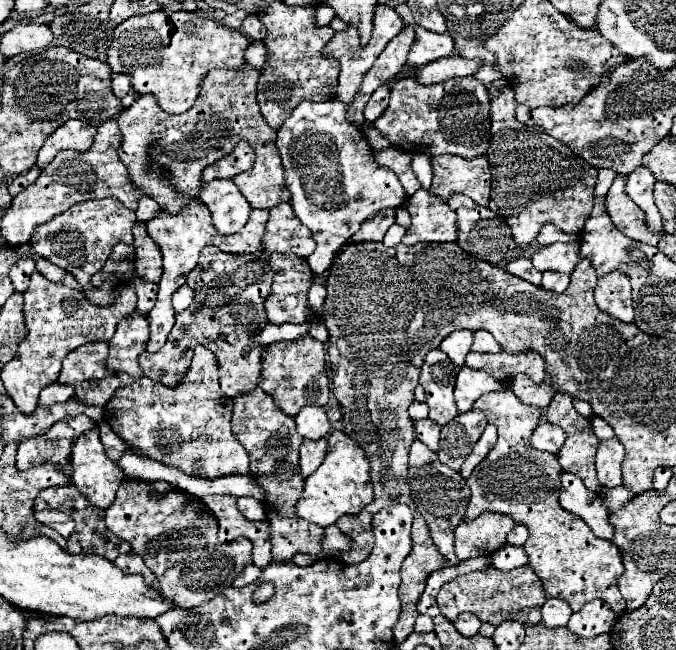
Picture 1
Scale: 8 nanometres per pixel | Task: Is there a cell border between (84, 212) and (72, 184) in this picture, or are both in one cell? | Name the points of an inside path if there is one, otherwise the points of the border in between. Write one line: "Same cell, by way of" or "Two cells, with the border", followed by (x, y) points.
Two cells, with the border (46, 223), (53, 219), (53, 217), (64, 213), (73, 205), (78, 205), (85, 201), (114, 197), (121, 201), (123, 205)

